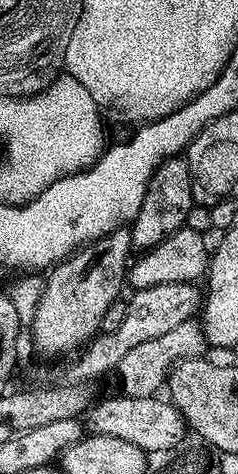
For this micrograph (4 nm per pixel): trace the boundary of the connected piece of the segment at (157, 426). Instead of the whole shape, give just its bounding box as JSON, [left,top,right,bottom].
[88,395,188,454]

